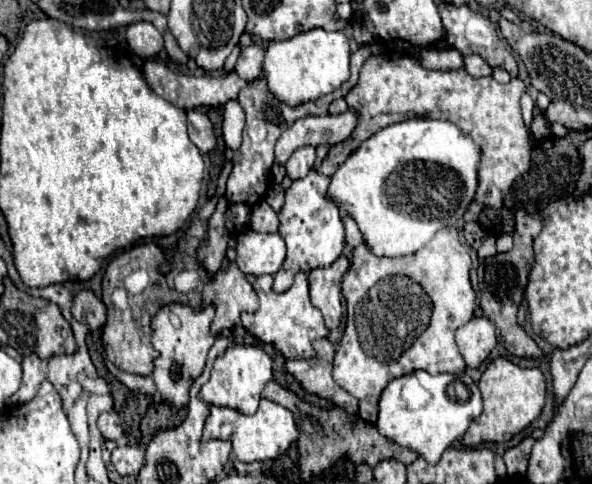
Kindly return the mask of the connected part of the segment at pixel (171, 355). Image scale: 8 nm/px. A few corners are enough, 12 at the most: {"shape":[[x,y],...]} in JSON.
{"shape":[[165,304],[151,320],[153,380],[189,402],[215,344],[213,304]]}

